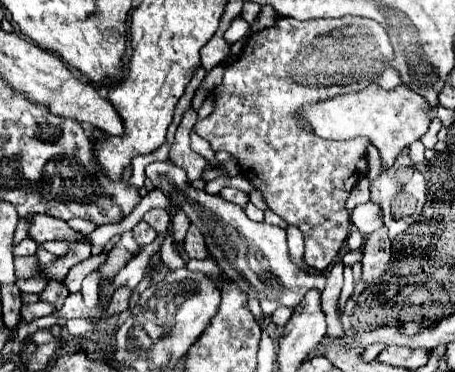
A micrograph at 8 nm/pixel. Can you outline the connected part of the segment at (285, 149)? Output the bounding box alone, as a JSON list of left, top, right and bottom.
[195,16,403,270]

